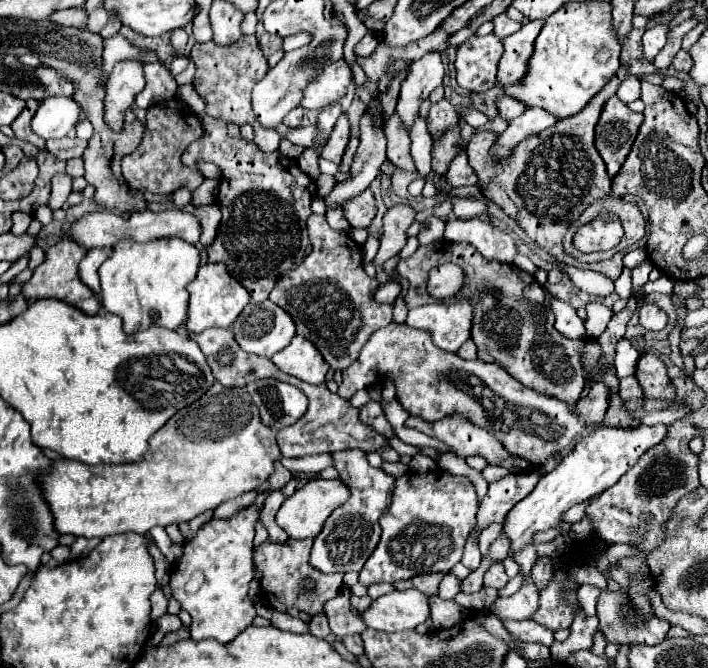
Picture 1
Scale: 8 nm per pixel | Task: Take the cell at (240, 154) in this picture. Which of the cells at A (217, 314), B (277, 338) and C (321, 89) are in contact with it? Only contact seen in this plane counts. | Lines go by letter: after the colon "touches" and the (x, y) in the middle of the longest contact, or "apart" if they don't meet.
A: touches (233, 277)
B: touches (259, 301)
C: apart

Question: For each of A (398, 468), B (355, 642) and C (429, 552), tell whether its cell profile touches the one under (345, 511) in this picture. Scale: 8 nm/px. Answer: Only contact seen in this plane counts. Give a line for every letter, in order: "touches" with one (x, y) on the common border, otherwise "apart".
A: touches (387, 472)
B: apart
C: touches (379, 525)

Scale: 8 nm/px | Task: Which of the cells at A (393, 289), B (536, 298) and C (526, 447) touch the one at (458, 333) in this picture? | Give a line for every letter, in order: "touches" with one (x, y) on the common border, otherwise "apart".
A: apart
B: touches (471, 308)
C: touches (430, 338)

